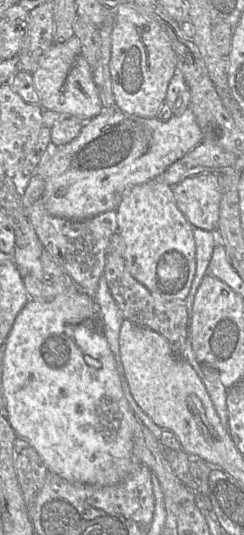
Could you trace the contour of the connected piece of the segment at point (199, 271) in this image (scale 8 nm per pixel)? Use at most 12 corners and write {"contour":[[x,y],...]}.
{"contour":[[193,227],[196,272],[185,299],[189,324],[195,294],[215,247],[212,232]]}

